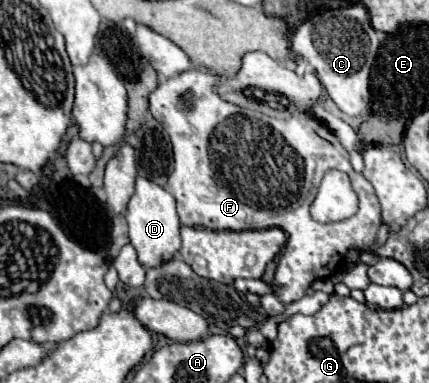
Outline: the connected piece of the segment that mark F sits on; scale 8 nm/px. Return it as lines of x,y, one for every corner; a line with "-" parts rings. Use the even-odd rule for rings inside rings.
188,70
188,72
182,72
180,76
172,76
164,82
158,84
158,88
152,92
150,96
150,112
152,116
162,124
162,128
168,132
170,136
170,142
172,142
172,152
174,152
174,170
172,174
168,176
168,182
164,184
164,190
170,192
174,198
176,198
176,204
178,204
178,216
180,216
180,222
184,226
204,226
204,228
210,228
210,230
260,230
260,228
282,228
288,236
288,242
282,250
282,256
278,260
278,268
276,268
276,274
272,278
272,282
268,282
270,286
274,286
274,296
278,296
278,300
282,304
290,304
290,302
296,302
300,300
306,290
310,288
310,284
314,280
322,280
322,278
332,278
338,270
338,264
340,260
350,252
350,250
356,250
356,252
368,252
374,242
376,242
376,232
378,232
378,226
380,226
380,204
378,204
378,198
374,194
374,188
372,184
368,184
368,180
364,180
364,176
360,176
358,172
354,172
352,164
350,164
350,152
340,144
340,140
326,128
326,124
322,124
320,120
316,120
314,116
310,114
296,114
296,116
290,116
288,120
276,120
276,118
268,118
260,112
252,112
252,110
244,110
244,108
236,108
234,104
228,104
224,100
220,100
220,96
216,96
214,92
214,86
218,84
218,76
210,74
210,72
204,72
204,70
-
328,170
342,170
350,176
352,180
352,186
360,198
360,212
356,212
352,218
348,220
342,220
342,222
328,222
328,224
320,224
320,222
314,222
312,216
310,216
310,204
316,196
316,190
320,186
320,180
324,176
324,172

